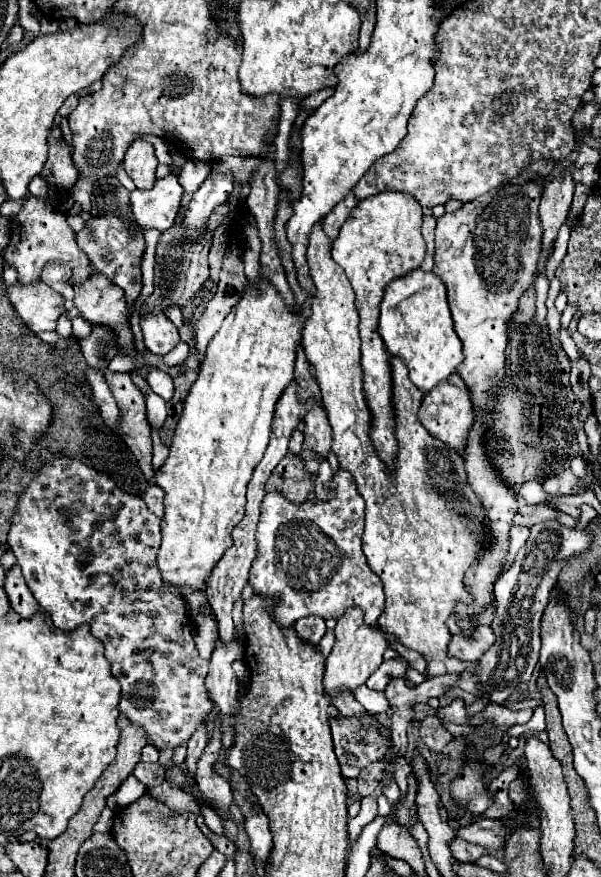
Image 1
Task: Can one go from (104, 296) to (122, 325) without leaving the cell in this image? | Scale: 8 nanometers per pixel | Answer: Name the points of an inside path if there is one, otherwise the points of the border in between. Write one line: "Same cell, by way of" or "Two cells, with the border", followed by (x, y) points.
Same cell, by way of (110, 311)

